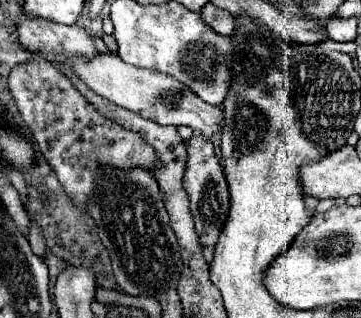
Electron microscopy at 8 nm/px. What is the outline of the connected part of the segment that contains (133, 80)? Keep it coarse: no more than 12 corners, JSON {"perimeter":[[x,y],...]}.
{"perimeter":[[115,54],[73,60],[93,92],[161,126],[219,132],[223,110]]}

